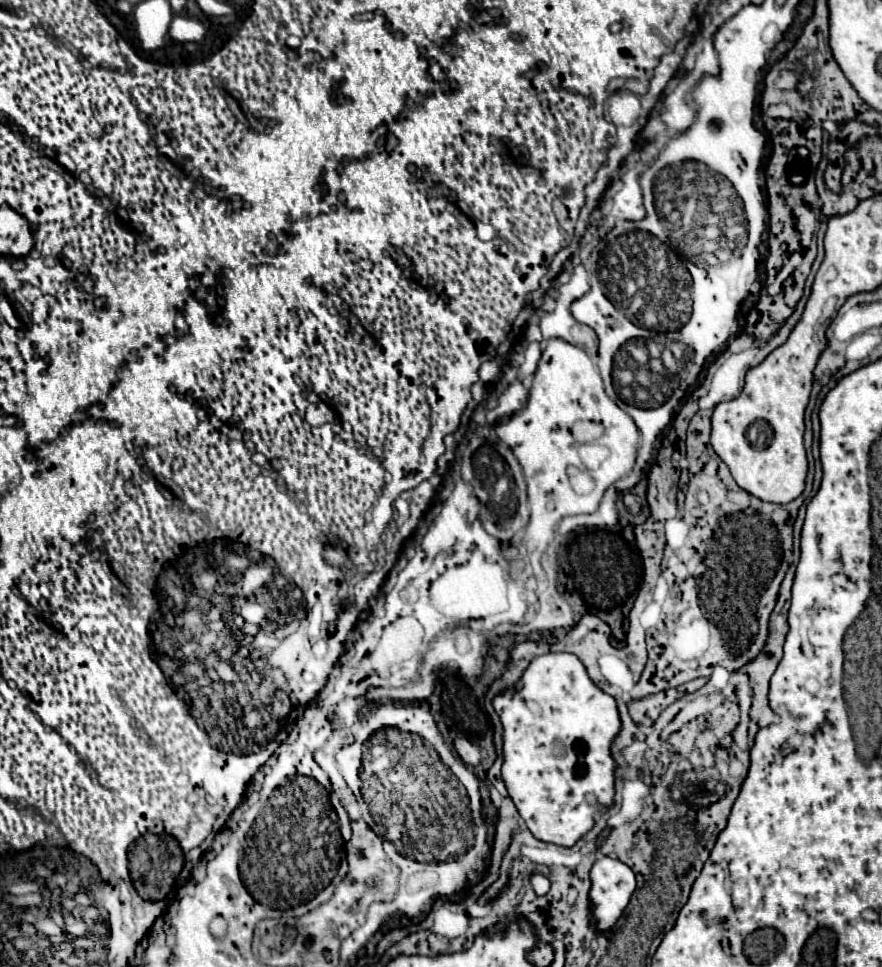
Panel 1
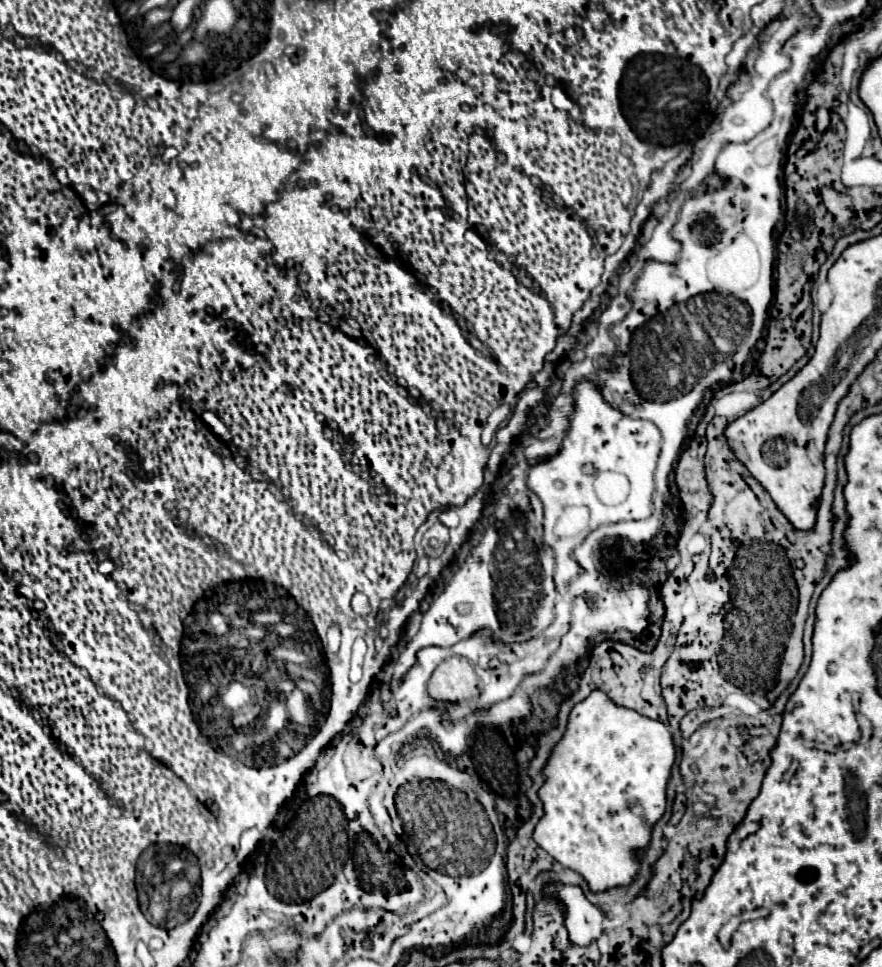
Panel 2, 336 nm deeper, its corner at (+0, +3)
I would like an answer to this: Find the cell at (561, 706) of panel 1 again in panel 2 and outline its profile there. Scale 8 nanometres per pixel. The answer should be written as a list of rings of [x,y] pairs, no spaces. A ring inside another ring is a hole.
[[[599,688],[591,690],[583,702],[571,708],[567,730],[541,770],[547,778],[537,792],[543,802],[543,818],[533,830],[533,840],[565,868],[579,872],[591,884],[593,892],[627,886],[637,876],[639,856],[649,844],[651,826],[665,812],[665,786],[673,762],[675,746],[665,724],[639,716],[635,710],[617,706]]]

